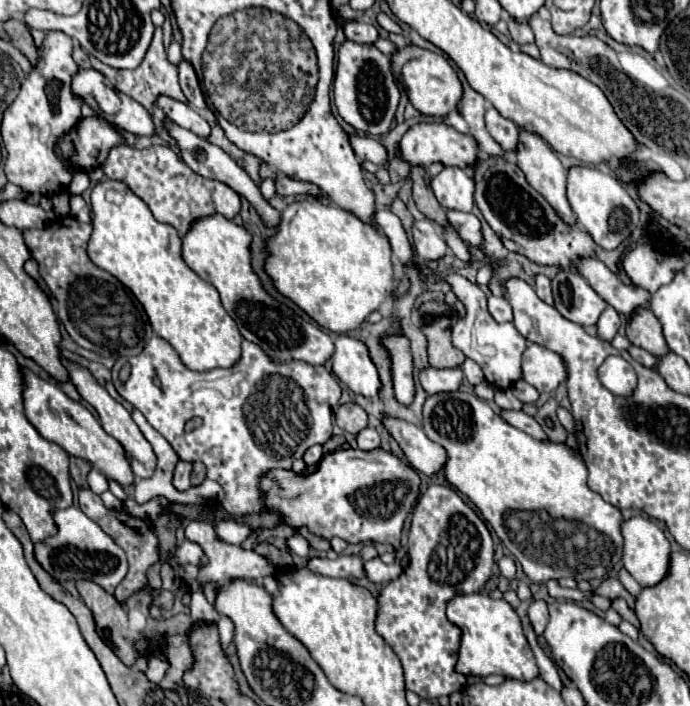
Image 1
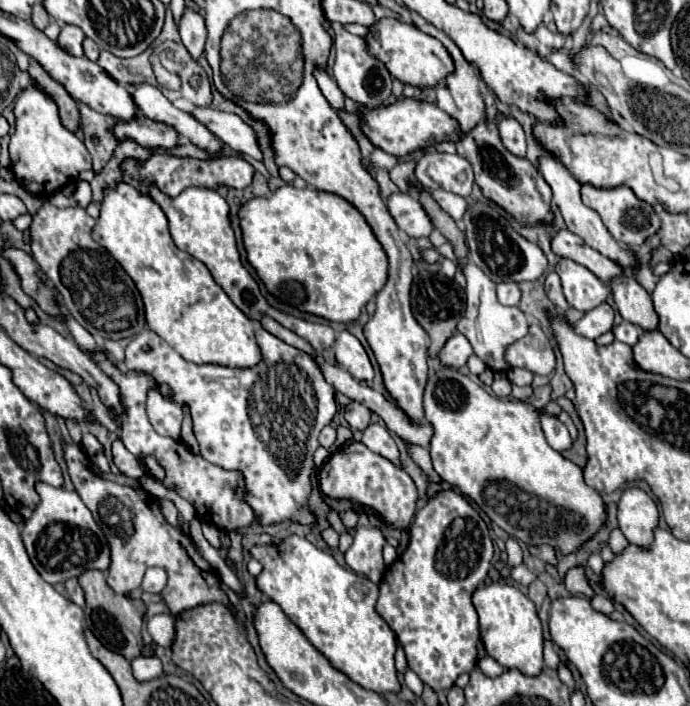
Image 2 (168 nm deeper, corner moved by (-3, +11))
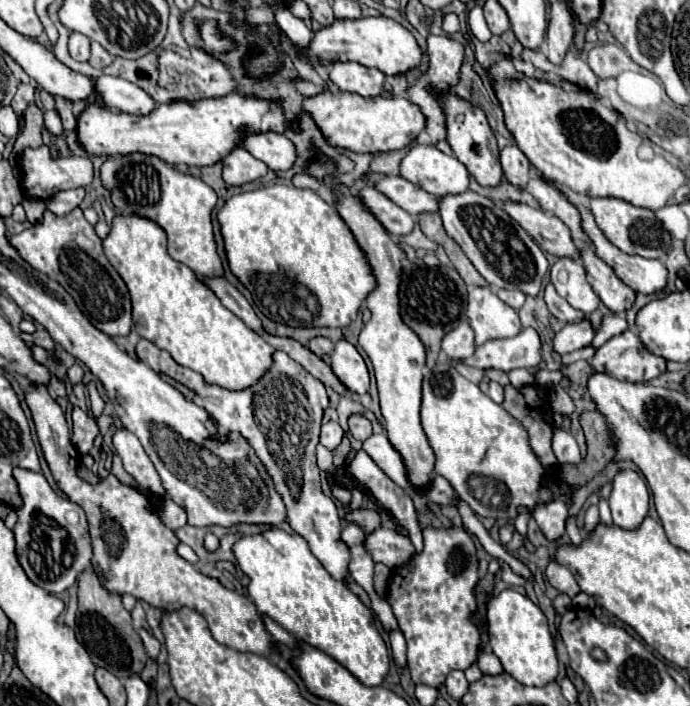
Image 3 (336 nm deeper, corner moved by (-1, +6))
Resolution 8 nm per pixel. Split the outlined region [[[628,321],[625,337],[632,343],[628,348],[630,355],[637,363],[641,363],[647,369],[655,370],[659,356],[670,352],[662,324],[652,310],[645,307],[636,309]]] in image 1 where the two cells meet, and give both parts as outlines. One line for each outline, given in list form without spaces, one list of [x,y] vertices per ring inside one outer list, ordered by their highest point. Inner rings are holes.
[[[639,307],[628,321],[625,337],[628,337],[632,345],[645,349],[657,358],[670,352],[662,324],[659,323],[651,309]]]
[[[631,345],[631,347],[628,348],[628,351],[637,363],[641,363],[644,367],[647,367],[647,369],[655,370],[659,358],[654,357],[654,355],[651,355],[648,351],[645,351],[645,349],[641,349],[634,345]]]

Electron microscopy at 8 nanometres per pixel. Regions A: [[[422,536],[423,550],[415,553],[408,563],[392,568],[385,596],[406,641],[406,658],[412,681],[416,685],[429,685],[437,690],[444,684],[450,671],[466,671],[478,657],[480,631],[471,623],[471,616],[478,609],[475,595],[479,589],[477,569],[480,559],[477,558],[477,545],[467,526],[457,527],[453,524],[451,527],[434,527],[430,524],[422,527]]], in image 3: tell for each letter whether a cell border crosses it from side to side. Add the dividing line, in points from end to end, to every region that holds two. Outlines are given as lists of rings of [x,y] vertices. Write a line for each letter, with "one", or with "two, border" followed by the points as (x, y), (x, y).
A: one

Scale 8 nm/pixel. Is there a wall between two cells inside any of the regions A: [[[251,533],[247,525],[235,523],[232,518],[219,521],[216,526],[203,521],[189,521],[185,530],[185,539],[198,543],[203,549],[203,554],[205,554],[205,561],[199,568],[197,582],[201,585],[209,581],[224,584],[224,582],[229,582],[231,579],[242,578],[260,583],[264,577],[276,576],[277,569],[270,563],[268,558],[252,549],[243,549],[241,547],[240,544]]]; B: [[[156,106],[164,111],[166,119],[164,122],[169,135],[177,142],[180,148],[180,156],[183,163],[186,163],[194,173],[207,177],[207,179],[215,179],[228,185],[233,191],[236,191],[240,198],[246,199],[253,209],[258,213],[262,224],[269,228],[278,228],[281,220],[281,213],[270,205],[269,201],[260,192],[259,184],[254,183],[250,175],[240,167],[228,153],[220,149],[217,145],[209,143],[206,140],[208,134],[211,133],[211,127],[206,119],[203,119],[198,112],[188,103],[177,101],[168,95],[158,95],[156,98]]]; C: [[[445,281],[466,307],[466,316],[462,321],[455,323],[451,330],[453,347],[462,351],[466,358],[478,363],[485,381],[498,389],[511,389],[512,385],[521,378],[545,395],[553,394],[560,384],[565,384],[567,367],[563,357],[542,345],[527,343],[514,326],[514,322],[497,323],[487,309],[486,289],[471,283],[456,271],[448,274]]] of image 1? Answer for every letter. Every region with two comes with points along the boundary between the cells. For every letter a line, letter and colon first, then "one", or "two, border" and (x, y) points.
A: two, border (214, 526), (213, 530), (219, 539), (223, 542), (239, 545)
B: two, border (166, 118), (170, 118), (205, 138)
C: two, border (528, 343), (522, 353), (521, 377)

